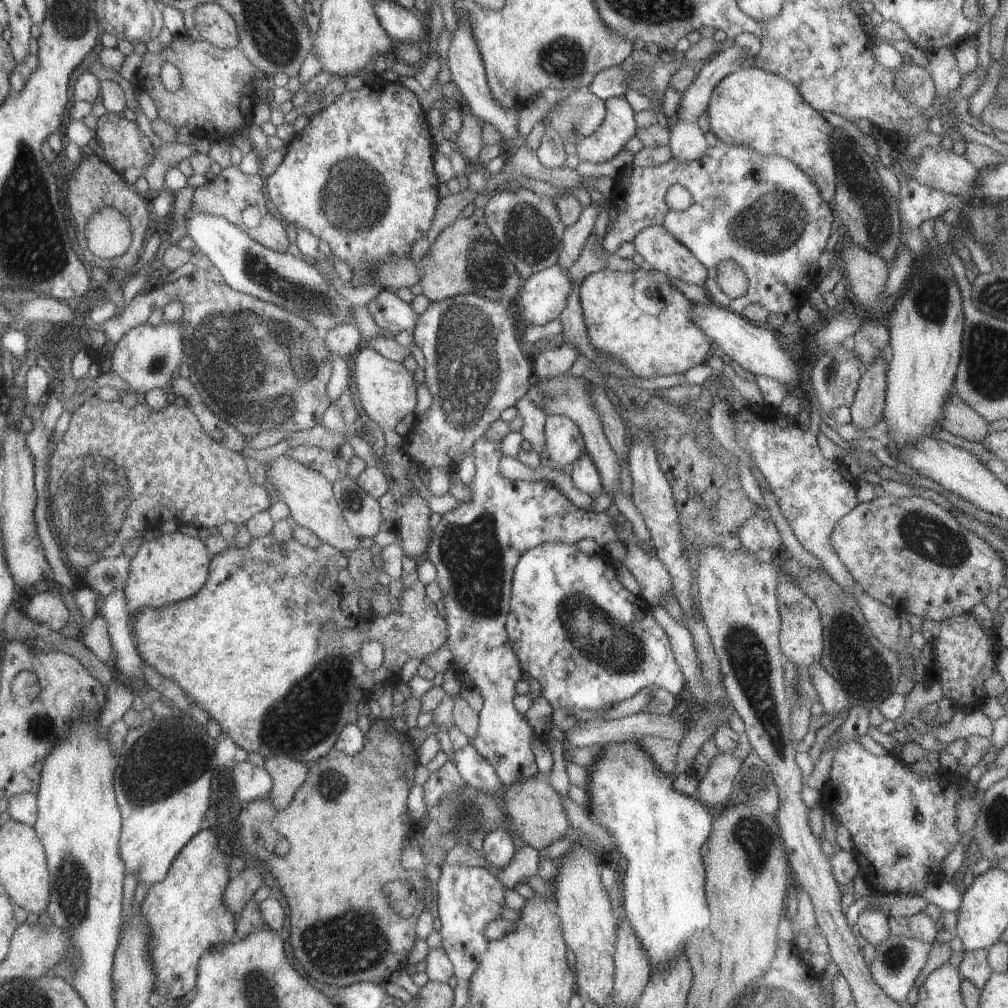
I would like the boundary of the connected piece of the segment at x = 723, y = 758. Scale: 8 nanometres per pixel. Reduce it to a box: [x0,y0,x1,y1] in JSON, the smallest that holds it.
[694,750,743,809]

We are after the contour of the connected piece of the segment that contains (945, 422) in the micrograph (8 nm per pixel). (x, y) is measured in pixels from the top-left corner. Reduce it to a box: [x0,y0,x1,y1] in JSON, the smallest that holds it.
[939,393,989,442]

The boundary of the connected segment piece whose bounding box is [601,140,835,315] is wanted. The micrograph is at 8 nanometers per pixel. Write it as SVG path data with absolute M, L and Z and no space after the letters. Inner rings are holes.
M717 140L715 146L707 147L699 160L679 162L671 157L669 162L653 168L641 168L632 163L625 167L623 175L629 177L629 185L623 193L623 202L617 204L616 218L608 221L601 246L608 253L614 253L624 242L632 242L635 234L648 226L664 226L675 240L706 268L704 288L710 301L723 306L738 315L747 304L759 304L770 315L787 314L789 310L798 309L807 302L805 287L809 286L820 271L817 257L830 247L832 237L829 235L834 212L826 202L821 200L819 190L809 182L809 178L787 158L778 156L761 156L748 146L725 144ZM672 184L680 184L689 192L693 202L684 211L674 211L665 204L665 192ZM723 260L733 260L741 266L747 278L747 292L742 297L729 298L716 282L716 266Z

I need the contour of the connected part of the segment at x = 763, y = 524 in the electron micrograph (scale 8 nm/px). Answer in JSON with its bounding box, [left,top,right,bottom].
[739,515,782,555]

